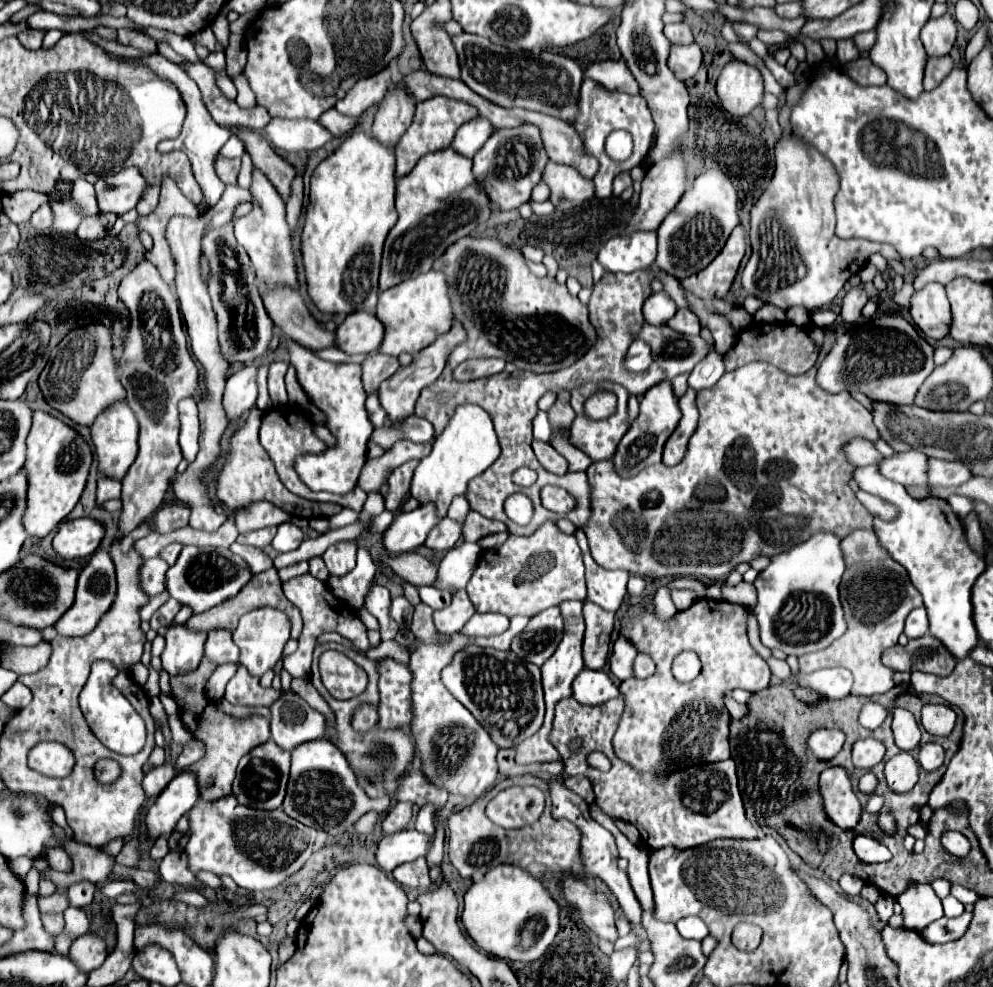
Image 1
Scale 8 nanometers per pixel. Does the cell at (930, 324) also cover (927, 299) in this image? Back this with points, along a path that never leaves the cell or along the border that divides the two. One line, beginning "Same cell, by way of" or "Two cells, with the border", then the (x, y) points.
Same cell, by way of (925, 311)

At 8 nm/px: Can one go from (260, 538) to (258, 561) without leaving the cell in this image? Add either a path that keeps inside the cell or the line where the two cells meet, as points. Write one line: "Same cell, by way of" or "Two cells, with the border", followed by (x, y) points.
Two cells, with the border (237, 541), (239, 544), (254, 546), (255, 548), (263, 550)

